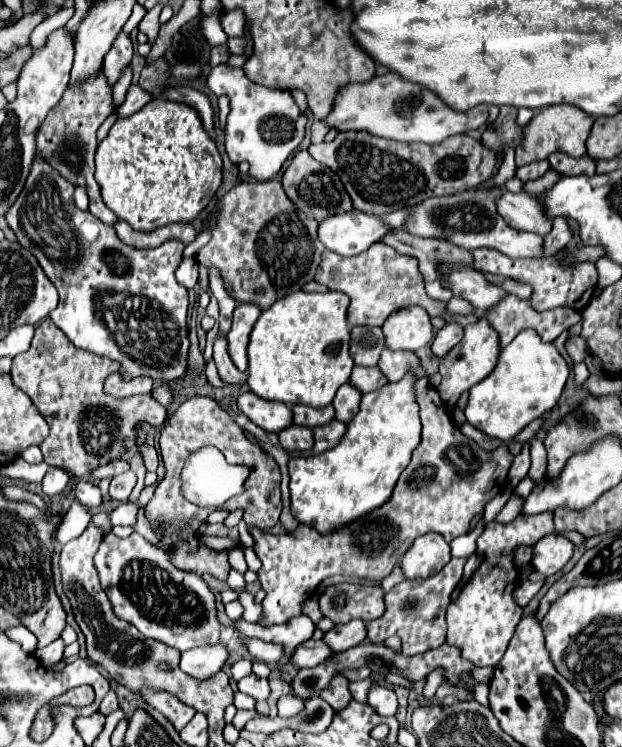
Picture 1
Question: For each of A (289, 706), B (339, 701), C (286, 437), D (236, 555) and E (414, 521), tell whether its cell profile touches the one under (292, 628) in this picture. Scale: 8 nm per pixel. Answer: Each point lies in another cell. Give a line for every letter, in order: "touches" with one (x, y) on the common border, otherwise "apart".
A: apart
B: apart
C: apart
D: apart
E: touches (276, 623)

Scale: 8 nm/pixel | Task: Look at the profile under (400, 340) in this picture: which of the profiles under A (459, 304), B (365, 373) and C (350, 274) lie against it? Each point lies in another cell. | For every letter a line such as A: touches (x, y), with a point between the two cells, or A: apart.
A: apart
B: apart
C: touches (405, 307)

